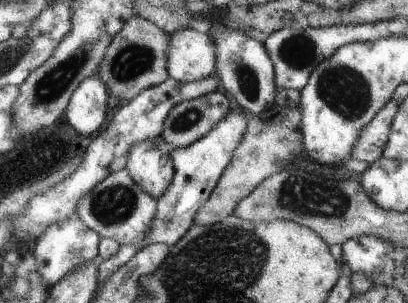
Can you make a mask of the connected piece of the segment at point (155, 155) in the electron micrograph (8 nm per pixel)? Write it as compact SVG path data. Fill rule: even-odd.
M160 136L136 143L128 153L127 166L137 185L158 200L170 183L175 170L171 152L173 146Z

